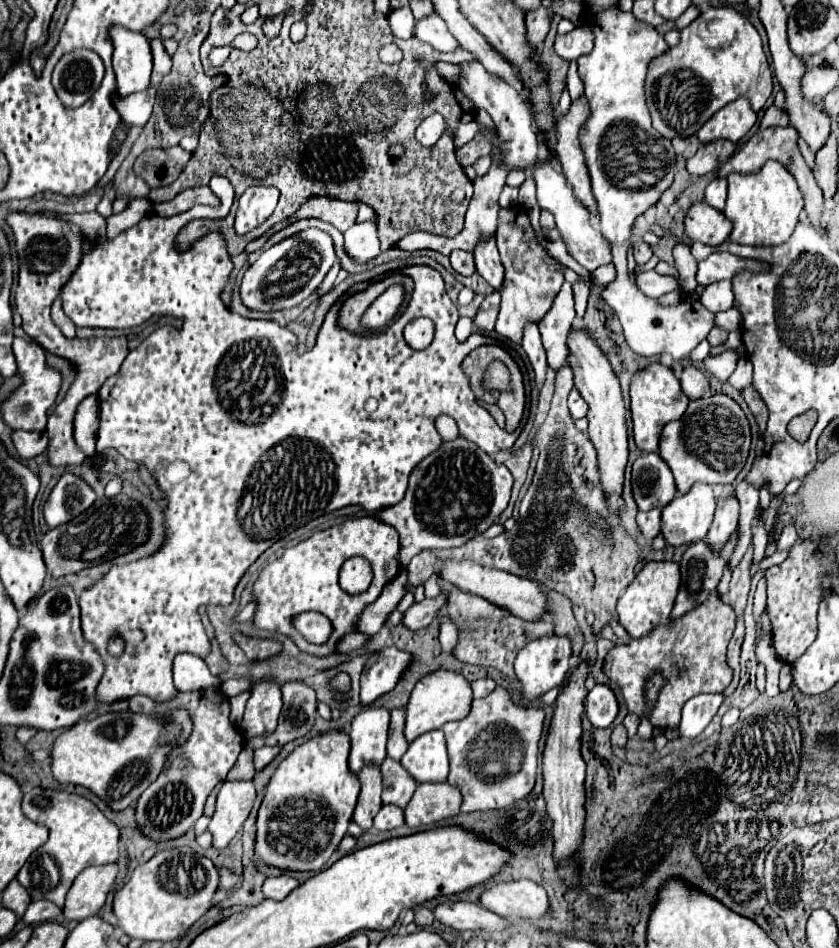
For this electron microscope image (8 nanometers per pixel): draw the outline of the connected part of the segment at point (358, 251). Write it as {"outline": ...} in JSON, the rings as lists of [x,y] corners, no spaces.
{"outline":[[[375,220],[355,224],[345,232],[345,252],[355,264],[367,264],[379,256],[379,238],[375,232]]]}

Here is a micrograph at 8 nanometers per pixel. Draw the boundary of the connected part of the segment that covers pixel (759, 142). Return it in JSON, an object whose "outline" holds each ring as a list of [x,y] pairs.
{"outline":[[[787,126],[787,128],[767,128],[767,130],[761,130],[761,132],[755,132],[739,152],[735,152],[717,172],[719,172],[719,178],[725,178],[727,174],[731,172],[741,172],[741,174],[749,174],[749,172],[755,172],[759,170],[767,160],[779,160],[783,166],[787,166],[787,170],[793,172],[801,192],[803,192],[803,198],[805,198],[805,212],[807,216],[811,218],[813,224],[819,222],[821,218],[821,212],[823,212],[823,194],[821,194],[821,188],[817,186],[815,178],[813,178],[813,172],[809,170],[809,166],[805,164],[801,152],[799,152],[799,146],[797,146],[797,130],[793,126]]]}

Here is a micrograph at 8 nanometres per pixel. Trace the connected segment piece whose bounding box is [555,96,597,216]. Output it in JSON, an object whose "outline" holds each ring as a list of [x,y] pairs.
{"outline":[[[581,96],[577,102],[571,104],[567,116],[557,120],[557,144],[555,152],[561,162],[561,172],[567,178],[567,184],[573,188],[573,196],[589,210],[589,214],[597,214],[597,202],[591,192],[591,178],[585,164],[585,156],[579,144],[579,130],[589,118],[589,104],[587,98]]]}

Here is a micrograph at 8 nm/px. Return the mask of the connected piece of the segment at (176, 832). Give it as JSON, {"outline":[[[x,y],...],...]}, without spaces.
{"outline":[[[207,688],[195,692],[177,692],[167,702],[155,702],[149,696],[133,696],[129,700],[129,710],[163,714],[173,708],[187,708],[195,722],[191,740],[177,752],[171,752],[167,764],[159,778],[141,794],[137,802],[137,824],[141,832],[153,840],[173,840],[185,834],[197,818],[203,816],[203,806],[213,790],[213,786],[227,778],[227,772],[233,768],[239,752],[245,746],[245,738],[229,720],[229,698],[221,688]]]}

